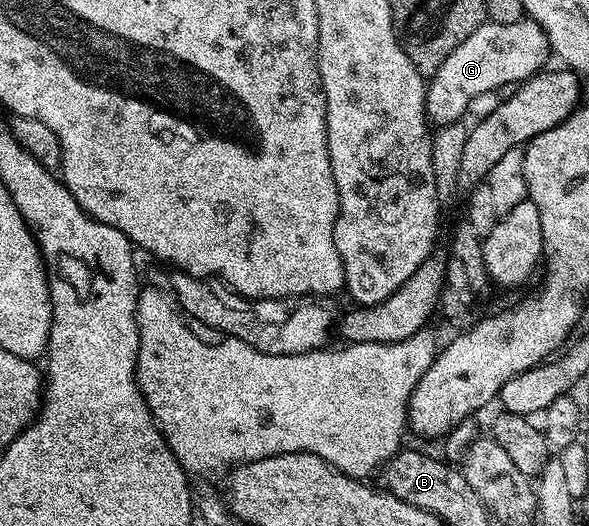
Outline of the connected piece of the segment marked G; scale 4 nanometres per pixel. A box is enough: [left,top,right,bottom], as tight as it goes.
[425,18,550,126]

